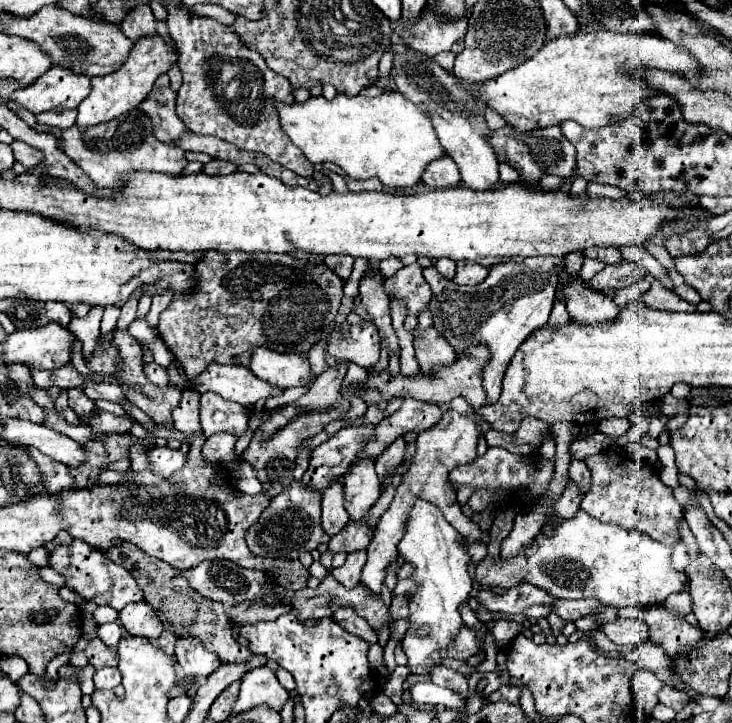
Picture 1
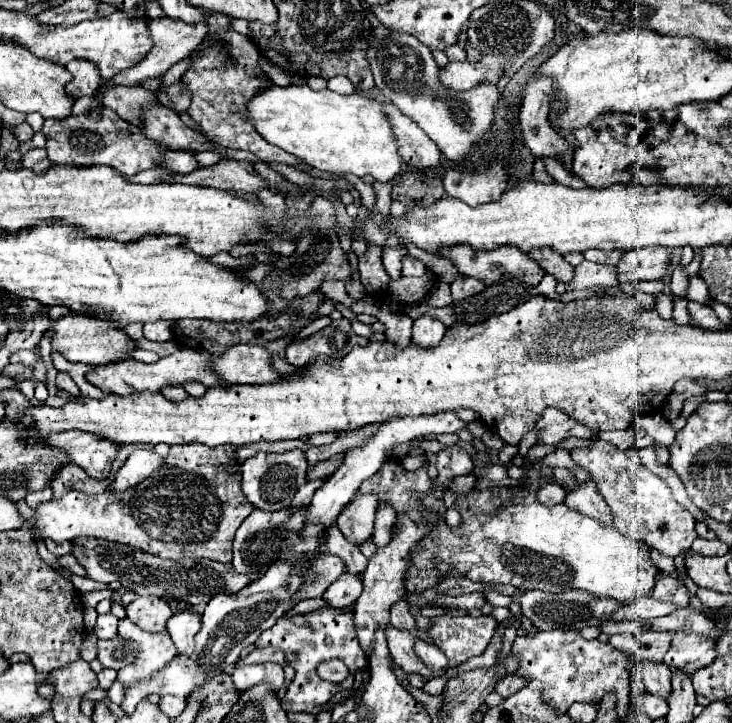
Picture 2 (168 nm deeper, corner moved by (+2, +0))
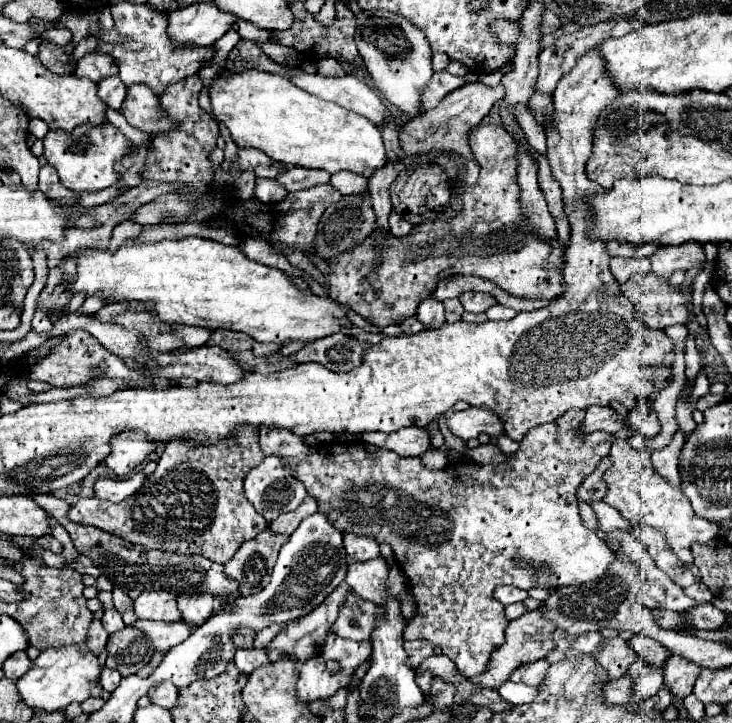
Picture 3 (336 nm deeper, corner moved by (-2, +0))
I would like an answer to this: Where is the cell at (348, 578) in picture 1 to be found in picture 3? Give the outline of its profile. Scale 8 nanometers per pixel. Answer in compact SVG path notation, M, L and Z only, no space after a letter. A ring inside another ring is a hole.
M340 585L322 605L318 605L310 615L296 619L286 629L282 629L272 643L266 647L278 649L284 655L294 655L300 663L310 659L310 655L318 655L322 649L322 643L326 639L326 631L338 617L338 609L342 601L348 597L350 587Z

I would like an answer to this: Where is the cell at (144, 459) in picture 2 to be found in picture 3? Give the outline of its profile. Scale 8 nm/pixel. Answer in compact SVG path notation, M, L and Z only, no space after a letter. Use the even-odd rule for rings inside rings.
M134 473L128 479L106 479L106 475L98 477L98 481L94 483L94 497L102 499L102 501L112 501L112 503L120 503L124 499L128 499L132 493L136 493L144 483L144 473Z

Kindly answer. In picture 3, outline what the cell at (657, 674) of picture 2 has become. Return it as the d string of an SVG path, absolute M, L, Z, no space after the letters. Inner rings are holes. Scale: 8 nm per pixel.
M634 635L628 641L628 645L634 649L634 653L640 659L644 659L652 667L662 667L664 661L666 661L666 657L670 655L670 651L664 645L660 645L658 641L654 641L650 637L644 637L644 635Z

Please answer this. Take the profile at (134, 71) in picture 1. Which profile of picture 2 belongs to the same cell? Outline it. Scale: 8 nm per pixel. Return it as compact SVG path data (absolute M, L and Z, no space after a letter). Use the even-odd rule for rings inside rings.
M160 17L160 19L150 19L148 21L148 31L150 31L150 37L152 37L152 43L154 43L152 49L146 53L146 57L138 65L134 65L134 67L130 67L126 71L120 71L118 75L114 75L110 81L104 81L96 89L96 93L94 93L94 101L98 103L96 109L102 109L102 95L110 87L116 87L116 85L142 85L142 81L146 81L146 79L160 79L172 65L186 59L204 41L208 27L204 23L188 25L188 23L180 23L178 19Z

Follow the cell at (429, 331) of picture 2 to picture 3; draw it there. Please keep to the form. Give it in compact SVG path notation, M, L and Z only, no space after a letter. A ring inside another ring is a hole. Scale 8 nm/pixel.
M430 295L430 297L426 297L426 299L418 305L416 317L422 321L422 325L424 325L426 329L440 327L440 325L444 325L444 305Z

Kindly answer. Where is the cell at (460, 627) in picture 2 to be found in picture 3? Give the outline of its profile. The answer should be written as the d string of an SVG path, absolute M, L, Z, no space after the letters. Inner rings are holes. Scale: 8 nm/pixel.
M584 409L568 411L562 417L558 417L554 423L546 423L546 425L540 425L536 429L530 429L524 435L524 439L520 441L518 451L498 465L478 465L478 463L472 463L468 459L460 459L454 465L450 461L444 469L434 471L434 469L428 469L420 457L398 457L394 451L372 447L368 443L318 443L316 447L310 447L304 443L302 437L294 435L292 431L270 431L270 427L262 427L260 447L262 447L264 455L278 455L282 459L282 463L286 463L286 467L290 467L292 475L304 483L308 495L312 495L318 501L318 511L326 511L330 523L334 523L334 527L338 527L338 531L342 531L344 535L346 533L370 535L378 543L388 543L392 547L394 559L396 559L398 567L402 567L402 571L406 571L406 575L410 579L410 591L416 599L416 615L408 621L406 631L404 631L404 639L430 641L434 645L436 655L446 655L448 659L452 659L456 663L458 671L464 677L474 677L474 675L480 675L486 671L486 665L492 657L492 651L496 651L506 641L504 631L506 631L510 621L505 616L504 605L492 597L494 587L514 585L514 587L522 587L522 589L532 589L532 587L556 589L556 587L564 587L564 585L584 585L584 583L590 583L590 581L604 577L604 573L608 571L608 565L616 559L616 555L608 549L606 541L602 541L594 531L590 531L582 525L582 519L578 513L576 491L580 483L598 467L600 457L603 459L609 455L612 439L614 439L612 435L606 435L606 433L590 433L590 435L586 435L586 439L580 439L576 435L576 427L578 427L578 423L582 423L584 413L586 413Z

